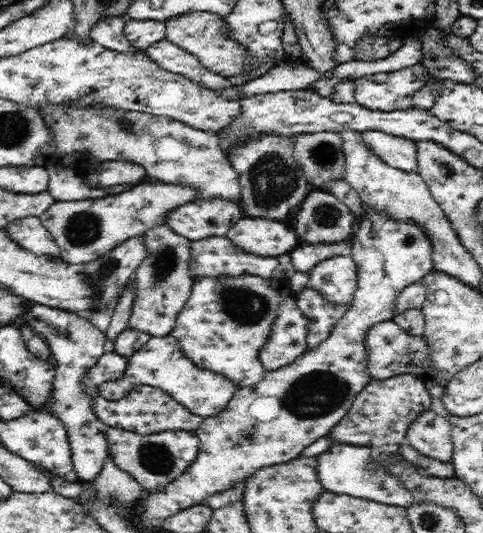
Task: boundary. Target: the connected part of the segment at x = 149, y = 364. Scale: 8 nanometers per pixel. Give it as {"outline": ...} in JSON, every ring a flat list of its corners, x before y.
{"outline":[[172,333,150,338,150,341,129,359,128,369,122,378,102,382,98,386,98,395,104,400,118,402,143,385,162,388,202,418,212,418,224,411,234,393,241,388,240,382,235,382,220,372,201,368,199,364,193,362,188,358,179,338]]}

